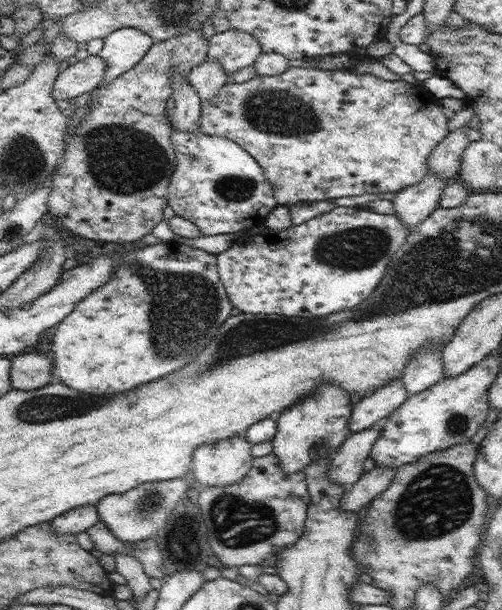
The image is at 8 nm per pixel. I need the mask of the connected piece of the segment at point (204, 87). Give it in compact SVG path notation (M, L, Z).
M208 58L202 65L194 67L187 79L200 100L214 100L220 89L228 83L228 75L222 65Z

